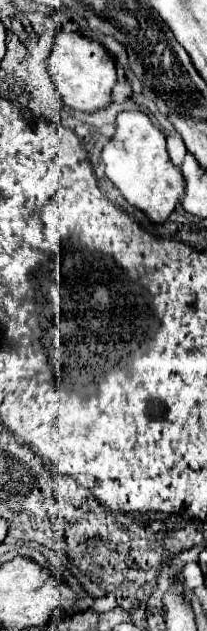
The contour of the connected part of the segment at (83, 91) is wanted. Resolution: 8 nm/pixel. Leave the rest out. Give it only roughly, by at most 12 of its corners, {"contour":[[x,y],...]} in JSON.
{"contour":[[61,31],[47,65],[67,107],[111,103],[113,57],[101,43]]}

